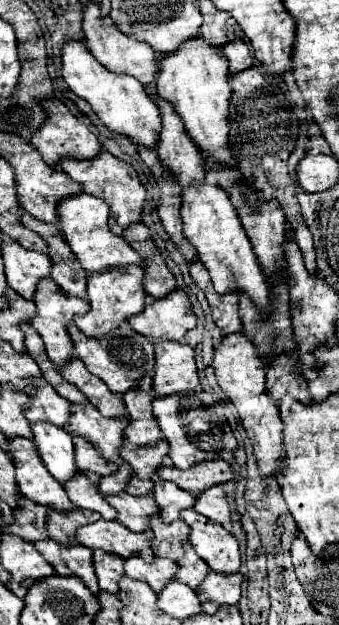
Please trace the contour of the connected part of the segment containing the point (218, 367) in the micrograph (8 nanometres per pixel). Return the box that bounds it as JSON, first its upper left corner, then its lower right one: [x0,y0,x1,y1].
[213,334,283,476]

